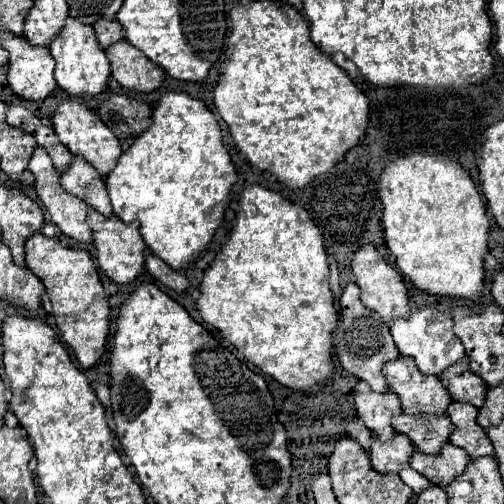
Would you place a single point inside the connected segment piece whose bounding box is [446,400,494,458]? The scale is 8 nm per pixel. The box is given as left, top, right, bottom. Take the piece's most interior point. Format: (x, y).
(468, 435)

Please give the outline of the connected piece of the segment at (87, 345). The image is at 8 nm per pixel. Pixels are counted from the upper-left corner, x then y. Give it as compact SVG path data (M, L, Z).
M34 232L26 240L26 266L46 286L56 326L62 332L64 342L74 350L78 362L84 368L98 364L102 352L106 350L110 306L90 254L78 248L62 248L56 238L48 238L42 232Z

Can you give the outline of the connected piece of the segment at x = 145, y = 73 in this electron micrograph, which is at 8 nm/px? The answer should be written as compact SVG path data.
M118 40L106 48L106 56L112 66L112 76L122 88L152 92L164 80L164 70L150 62L144 52L134 48L128 40Z

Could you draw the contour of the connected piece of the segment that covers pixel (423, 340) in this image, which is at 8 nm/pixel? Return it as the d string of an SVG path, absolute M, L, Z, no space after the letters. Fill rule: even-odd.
M420 306L420 308L410 310L408 318L392 320L390 334L392 334L400 354L412 356L416 360L420 372L440 376L440 372L444 368L448 368L450 364L460 360L460 356L464 356L462 342L454 334L452 328L454 328L454 324L452 324L452 318L448 314L444 314L442 310L438 310L434 306Z

